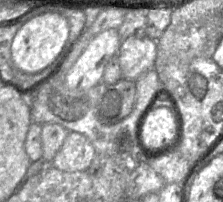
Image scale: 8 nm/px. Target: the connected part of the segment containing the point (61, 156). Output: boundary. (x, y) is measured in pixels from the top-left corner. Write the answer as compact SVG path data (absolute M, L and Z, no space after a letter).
M69 132L52 160L52 166L65 172L86 171L96 158L96 152L87 137Z

